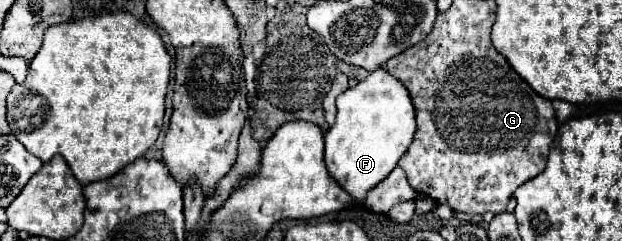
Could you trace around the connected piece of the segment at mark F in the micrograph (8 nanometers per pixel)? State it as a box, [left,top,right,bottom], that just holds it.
[324,68,416,202]

